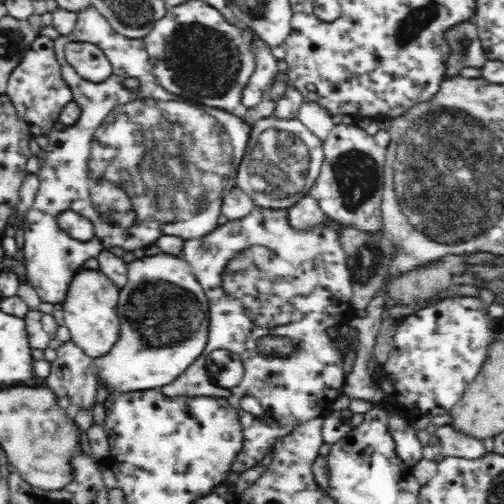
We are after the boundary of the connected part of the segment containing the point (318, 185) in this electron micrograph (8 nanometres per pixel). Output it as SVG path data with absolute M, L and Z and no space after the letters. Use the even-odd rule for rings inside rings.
M337 124L323 140L322 170L311 186L309 196L319 202L326 222L337 227L353 227L366 234L383 232L383 166L387 148L376 144L362 127Z

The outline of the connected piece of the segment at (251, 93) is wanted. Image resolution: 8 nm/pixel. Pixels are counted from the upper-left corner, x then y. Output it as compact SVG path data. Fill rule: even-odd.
M257 36L254 38L254 53L256 53L256 70L242 92L243 110L256 106L266 97L268 87L278 74L278 59L272 54L271 48Z

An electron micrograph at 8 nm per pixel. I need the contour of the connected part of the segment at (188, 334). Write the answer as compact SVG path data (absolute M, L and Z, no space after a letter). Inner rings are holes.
M158 254L128 264L128 282L120 289L118 313L120 334L115 348L106 356L94 359L97 385L109 394L166 387L201 358L207 346L210 323L208 297L192 274L192 268L182 258Z

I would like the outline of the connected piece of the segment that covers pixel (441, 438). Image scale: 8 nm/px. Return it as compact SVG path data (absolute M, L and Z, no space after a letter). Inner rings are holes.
M449 424L436 427L433 436L437 438L440 445L436 448L437 454L444 455L444 458L460 457L478 460L495 454L484 446L482 440L460 434Z

